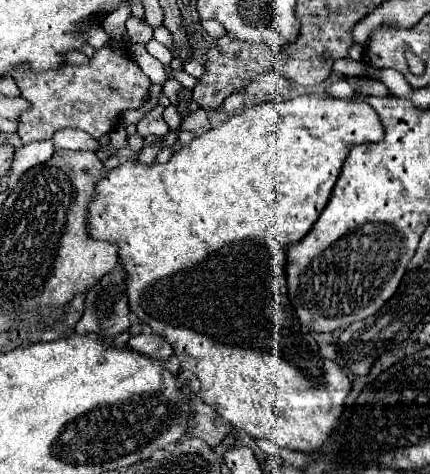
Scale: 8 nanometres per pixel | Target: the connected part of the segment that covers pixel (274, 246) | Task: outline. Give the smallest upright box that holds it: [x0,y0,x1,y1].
[88,96,384,452]

